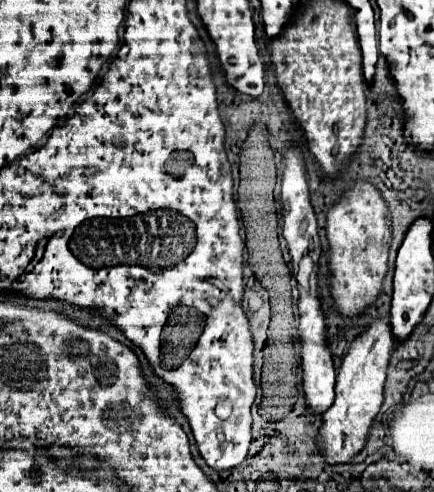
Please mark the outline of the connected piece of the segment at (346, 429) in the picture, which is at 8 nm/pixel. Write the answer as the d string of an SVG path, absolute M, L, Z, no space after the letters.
M374 320L372 326L352 342L350 352L344 356L342 366L336 376L336 400L324 412L322 426L318 432L318 450L326 464L348 464L356 454L360 454L368 442L370 426L376 420L380 406L384 402L384 380L394 350L394 336L386 322Z

